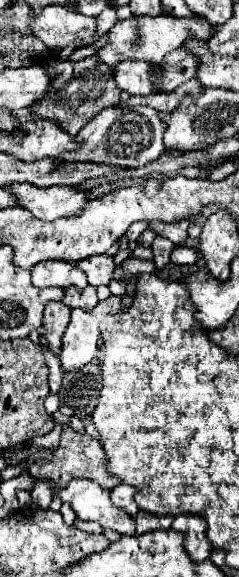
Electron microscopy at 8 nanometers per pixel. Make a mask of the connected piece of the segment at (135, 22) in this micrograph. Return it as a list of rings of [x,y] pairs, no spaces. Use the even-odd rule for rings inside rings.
[[[145,16],[145,18],[121,20],[109,30],[107,44],[103,44],[97,50],[99,62],[103,62],[107,66],[115,66],[117,62],[123,62],[123,60],[143,60],[149,64],[159,64],[163,60],[163,56],[173,52],[175,48],[179,48],[189,38],[189,34],[195,34],[201,40],[209,40],[211,28],[213,28],[211,22],[207,22],[201,16],[197,16],[197,18],[177,18],[177,16],[149,18],[149,16]]]

